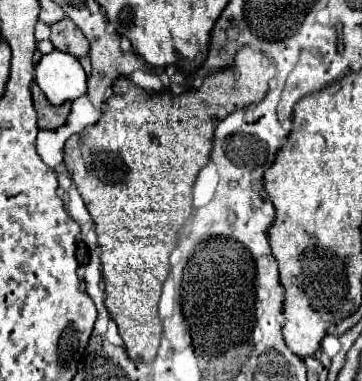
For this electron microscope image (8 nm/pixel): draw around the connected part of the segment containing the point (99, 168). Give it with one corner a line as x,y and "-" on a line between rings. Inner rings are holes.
243,46
235,54
233,66
209,74
201,88
187,90
183,94
173,94
169,90
151,94
133,84
127,76
119,76
113,84
113,94
105,100
101,118
93,126
85,128
79,136
71,136
65,142
63,162
95,222
101,248
101,274
105,282
105,308
115,320
131,360
153,362
157,354
163,330
157,312
161,284
169,274
169,256
177,246
179,230
193,214
193,182
209,160
215,122
223,120
237,108
259,102
265,96
273,76
275,66
271,60
249,46

